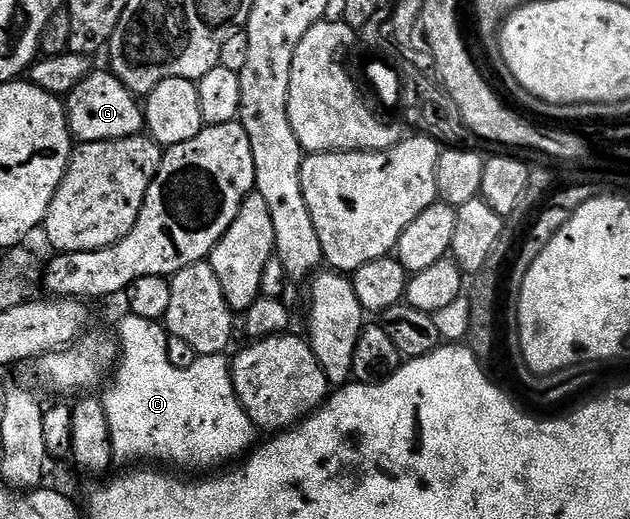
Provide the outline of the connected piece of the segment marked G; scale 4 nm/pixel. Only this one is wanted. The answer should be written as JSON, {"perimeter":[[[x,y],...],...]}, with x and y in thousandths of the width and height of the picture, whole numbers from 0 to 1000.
{"perimeter":[[[175,139],[141,141],[105,185],[108,249],[122,276],[173,274],[183,266],[211,266],[230,249],[229,214],[217,183]]]}

